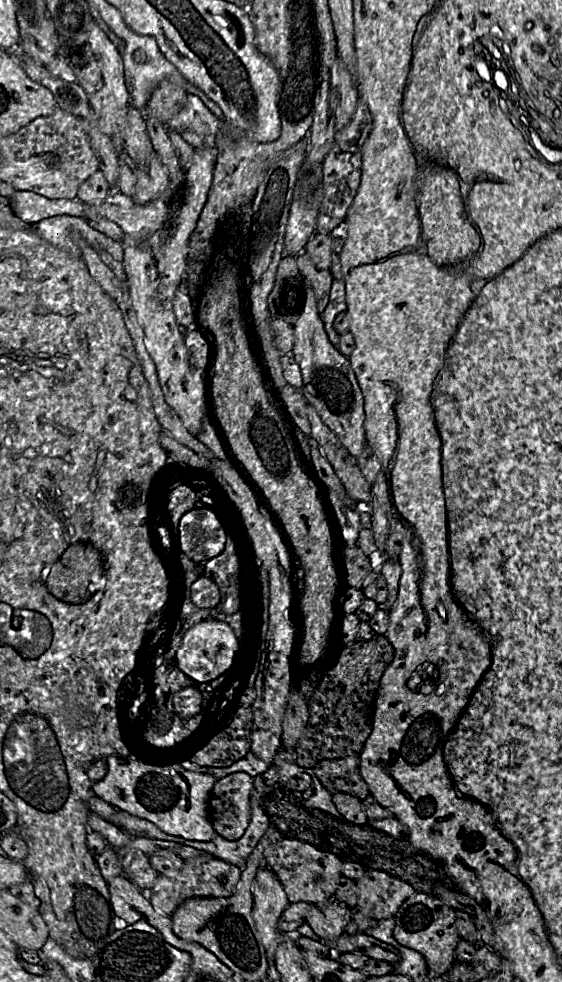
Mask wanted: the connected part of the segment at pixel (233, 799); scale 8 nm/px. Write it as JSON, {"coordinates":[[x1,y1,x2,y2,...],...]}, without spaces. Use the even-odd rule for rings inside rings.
{"coordinates":[[236,772,217,780,212,788,208,813,215,832,228,841,242,837,250,822,253,778]]}

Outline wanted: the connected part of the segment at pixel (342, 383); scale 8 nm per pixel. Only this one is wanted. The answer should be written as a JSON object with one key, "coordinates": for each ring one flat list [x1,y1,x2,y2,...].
{"coordinates":[[300,275,300,282,301,286,306,291,306,301,301,316,292,325,294,328,295,340,291,351,301,371,302,386,300,390,306,402,315,408,322,421,338,436,348,451,354,457,358,458,367,444,364,397,351,367,349,358,334,347,328,338,320,314,317,311,315,293,312,287,302,275]]}

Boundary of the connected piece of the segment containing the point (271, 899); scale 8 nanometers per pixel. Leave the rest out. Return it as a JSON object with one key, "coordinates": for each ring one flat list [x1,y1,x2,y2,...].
{"coordinates":[[266,866,258,869,253,882,252,917,266,951,267,960,275,955,280,942,277,922,290,904,275,874]]}

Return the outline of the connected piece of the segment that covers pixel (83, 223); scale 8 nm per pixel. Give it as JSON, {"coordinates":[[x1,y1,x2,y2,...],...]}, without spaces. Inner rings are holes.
{"coordinates":[[58,215,45,218,31,227,45,241,74,257,81,257,78,240,83,239,97,251,105,250,119,261,124,259,122,243,93,229,84,217]]}

